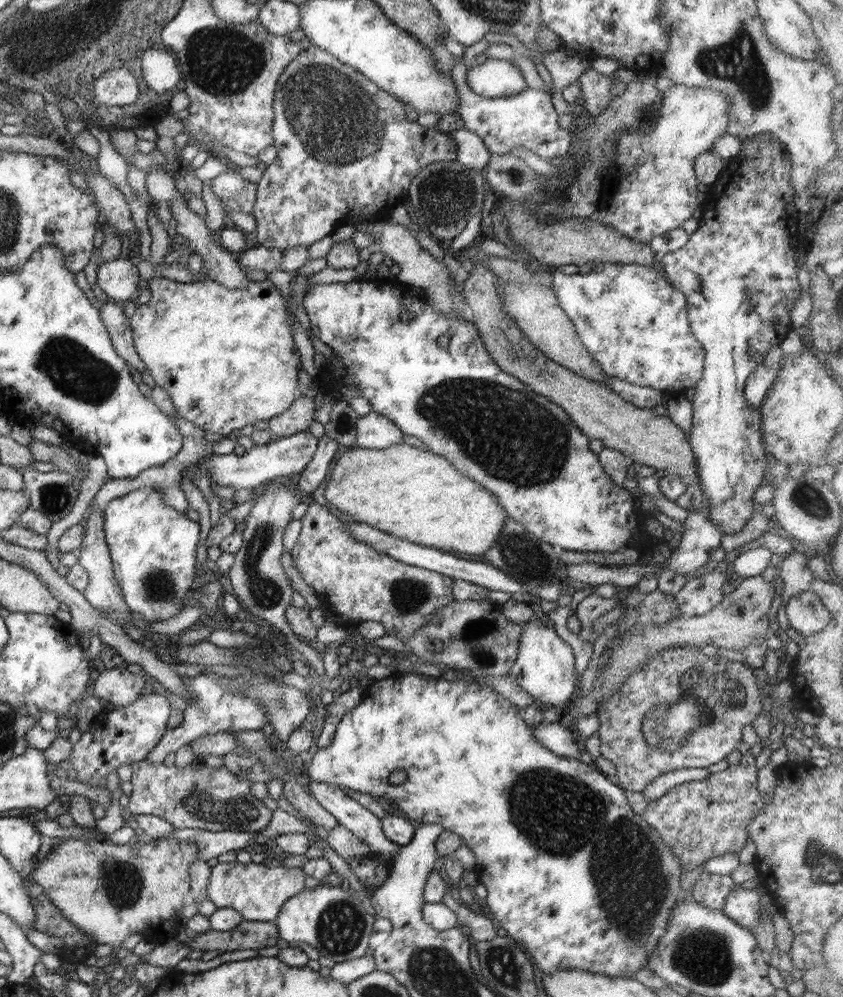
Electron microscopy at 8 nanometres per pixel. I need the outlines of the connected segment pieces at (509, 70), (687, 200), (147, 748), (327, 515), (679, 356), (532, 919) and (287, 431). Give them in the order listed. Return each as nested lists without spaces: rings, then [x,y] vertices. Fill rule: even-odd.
[[[496,59],[468,68],[466,83],[472,92],[483,98],[514,96],[528,88],[520,69],[510,61]]]
[[[673,84],[662,93],[660,115],[658,115],[656,123],[652,125],[650,133],[630,133],[629,131],[622,131],[617,149],[613,152],[613,156],[611,156],[611,165],[606,168],[606,171],[602,172],[606,185],[604,186],[604,193],[600,198],[600,202],[597,205],[599,207],[597,210],[597,220],[603,222],[605,225],[618,229],[624,236],[636,242],[646,244],[656,235],[681,227],[689,218],[692,218],[695,210],[700,206],[698,200],[696,200],[696,192],[698,192],[696,188],[698,188],[697,184],[699,182],[694,172],[694,161],[699,154],[710,151],[712,146],[714,146],[714,142],[728,131],[728,109],[728,98],[726,98],[722,92],[718,92],[718,90],[704,90],[704,88],[690,88],[690,86]]]
[[[160,688],[138,697],[128,706],[115,707],[112,712],[101,710],[95,716],[91,728],[83,732],[81,738],[73,744],[72,752],[67,758],[76,770],[76,781],[105,790],[106,778],[110,772],[123,764],[132,764],[147,758],[167,731],[166,722],[170,710],[167,693]]]
[[[308,501],[308,511],[300,520],[300,535],[294,549],[291,550],[297,572],[310,588],[314,588],[321,602],[328,603],[334,614],[343,616],[344,625],[368,620],[380,622],[388,635],[405,640],[426,624],[436,611],[454,601],[452,578],[396,561],[356,541],[346,524],[337,515],[330,513],[327,507]]]
[[[605,262],[594,265],[585,274],[565,274],[560,268],[555,268],[551,275],[553,289],[562,310],[567,312],[580,341],[608,377],[615,376],[636,386],[656,388],[665,397],[683,394],[700,382],[705,350],[691,331],[686,295],[668,283],[653,266]]]
[[[396,671],[382,680],[374,679],[367,687],[359,689],[359,691],[361,692],[361,701],[352,708],[352,710],[349,710],[346,714],[342,715],[341,721],[338,723],[338,726],[334,731],[334,736],[331,738],[330,744],[325,747],[319,747],[318,751],[314,754],[312,761],[307,765],[301,765],[302,771],[306,772],[308,776],[321,783],[326,783],[340,788],[350,788],[350,790],[355,790],[356,792],[366,792],[366,794],[370,794],[374,800],[378,801],[380,801],[381,798],[385,798],[385,800],[389,800],[396,809],[406,814],[406,816],[408,816],[408,820],[414,820],[414,822],[418,822],[418,824],[433,822],[434,824],[442,826],[445,831],[453,832],[462,838],[465,845],[474,853],[476,861],[476,868],[474,871],[477,874],[477,880],[484,884],[487,888],[487,897],[482,904],[486,904],[490,907],[492,914],[494,914],[496,920],[500,922],[502,933],[512,938],[514,941],[518,941],[525,948],[525,952],[528,954],[531,961],[534,964],[537,964],[538,968],[543,973],[548,974],[555,970],[586,969],[591,973],[631,978],[632,973],[646,968],[650,955],[654,952],[654,949],[657,949],[656,945],[658,944],[659,938],[662,934],[664,934],[671,910],[674,905],[678,904],[683,892],[680,887],[680,876],[682,876],[684,872],[682,870],[680,860],[678,860],[678,858],[674,856],[674,853],[667,848],[664,841],[658,835],[658,832],[650,827],[650,824],[644,820],[644,817],[641,814],[634,813],[634,811],[632,811],[632,807],[629,805],[629,800],[625,795],[625,790],[615,780],[610,779],[604,773],[596,771],[596,769],[592,769],[592,767],[588,766],[588,764],[582,763],[580,759],[574,760],[572,758],[564,758],[560,757],[558,754],[550,752],[550,750],[548,750],[545,746],[542,746],[541,742],[538,742],[538,739],[534,736],[533,728],[524,723],[524,720],[518,713],[519,707],[512,704],[509,700],[506,700],[506,698],[504,698],[499,692],[496,692],[488,685],[471,683],[470,681],[464,681],[463,679],[444,680],[442,678],[433,678],[418,673],[401,674]],[[398,768],[406,770],[406,774],[408,774],[408,776],[402,784],[391,784],[390,781],[388,781],[388,776],[390,776],[394,770],[398,770]],[[596,856],[598,856],[598,870],[592,870],[592,860],[594,860]]]
[[[298,396],[292,404],[279,415],[268,420],[267,428],[277,437],[287,437],[308,431],[315,415],[314,397]]]

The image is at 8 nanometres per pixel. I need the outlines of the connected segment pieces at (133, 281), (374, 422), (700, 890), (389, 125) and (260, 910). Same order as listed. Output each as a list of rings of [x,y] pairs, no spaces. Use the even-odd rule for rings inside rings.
[[[130,259],[109,260],[98,267],[97,284],[112,300],[128,300],[143,280],[137,263]]]
[[[370,411],[356,423],[356,447],[382,450],[403,442],[403,432],[390,419]]]
[[[704,871],[693,886],[692,899],[711,909],[722,910],[727,894],[740,884],[734,883],[730,875],[712,874]]]
[[[310,46],[286,66],[278,80],[276,96],[274,96],[273,112],[274,121],[272,126],[273,145],[277,148],[277,157],[268,165],[257,180],[257,198],[252,209],[252,216],[256,220],[255,240],[258,244],[270,249],[284,250],[287,248],[309,247],[317,240],[322,240],[338,227],[342,222],[351,222],[352,218],[366,209],[376,215],[388,215],[391,210],[404,201],[408,194],[408,188],[412,179],[422,170],[423,166],[434,161],[451,161],[457,158],[457,144],[450,134],[437,132],[433,127],[420,126],[417,122],[407,120],[406,109],[408,106],[400,103],[396,97],[382,91],[372,81],[358,73],[358,70],[343,64],[330,55],[330,52],[322,48]]]
[[[238,861],[219,862],[211,867],[210,878],[207,886],[207,900],[211,900],[217,908],[233,908],[237,910],[244,919],[251,921],[275,922],[284,902],[296,896],[305,889],[304,880],[306,874],[300,867],[280,867],[275,864],[242,864]]]

